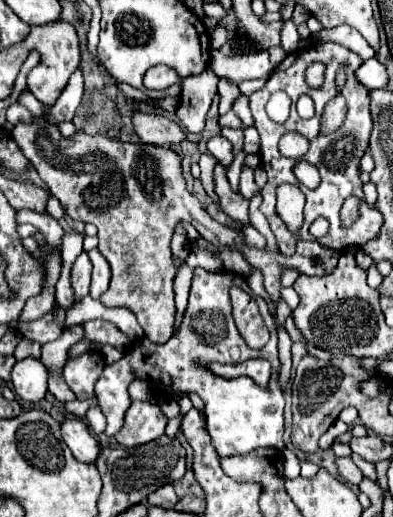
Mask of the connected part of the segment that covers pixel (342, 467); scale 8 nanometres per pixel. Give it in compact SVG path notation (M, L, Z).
M341 458L339 460L339 474L345 478L349 484L359 484L361 482L361 470L353 464L351 458Z

